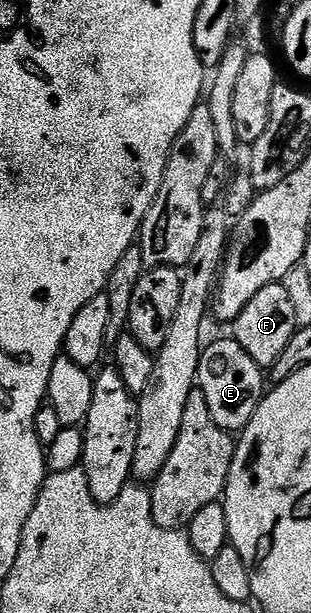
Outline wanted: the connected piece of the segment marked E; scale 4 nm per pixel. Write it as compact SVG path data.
M233 339L214 341L211 345L209 342L203 348L196 385L202 390L204 399L208 399L208 411L212 411L216 427L231 435L241 434L248 427L268 389L263 366L255 363L252 355L248 355L248 351L244 351L244 347L240 347L240 343Z

